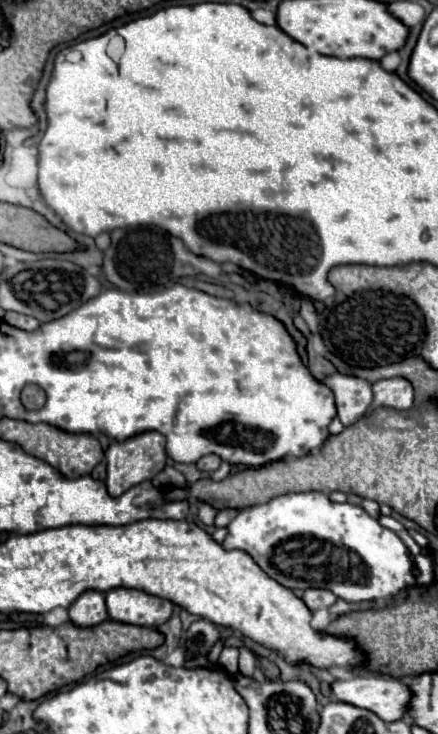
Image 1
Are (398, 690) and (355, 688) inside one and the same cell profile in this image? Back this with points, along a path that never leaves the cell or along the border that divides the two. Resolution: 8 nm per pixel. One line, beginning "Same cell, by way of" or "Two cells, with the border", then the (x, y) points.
Same cell, by way of (382, 700), (352, 693)

